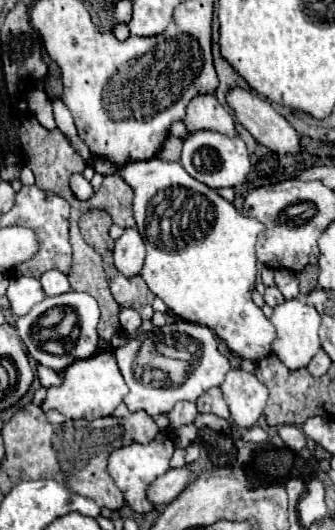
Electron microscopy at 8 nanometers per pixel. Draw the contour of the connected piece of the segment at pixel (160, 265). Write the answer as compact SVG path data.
M91 154L91 160L95 172L117 174L135 192L133 214L147 246L141 278L149 290L179 318L211 328L241 358L259 362L271 354L275 328L251 300L257 274L255 242L265 226L239 214L229 200L189 176L179 162L151 158L117 164L99 154Z

